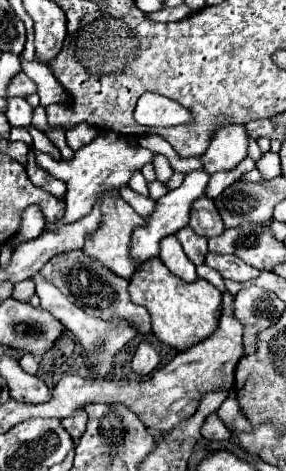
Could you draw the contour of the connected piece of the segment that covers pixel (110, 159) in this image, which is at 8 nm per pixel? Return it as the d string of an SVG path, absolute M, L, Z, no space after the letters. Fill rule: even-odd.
M101 132L93 142L89 142L81 150L77 150L71 160L57 162L57 160L53 160L51 156L47 156L43 152L35 152L35 156L37 156L37 164L43 170L47 170L51 176L55 176L57 180L63 180L67 184L67 194L65 194L67 210L65 210L65 216L55 224L47 224L47 230L55 230L55 228L59 228L63 224L69 224L69 222L75 222L75 220L83 218L85 214L89 214L89 210L93 208L93 204L97 200L97 194L101 194L103 188L127 184L135 170L141 170L143 164L153 160L151 150L129 148L125 138L119 136L119 134L113 134L113 132Z

